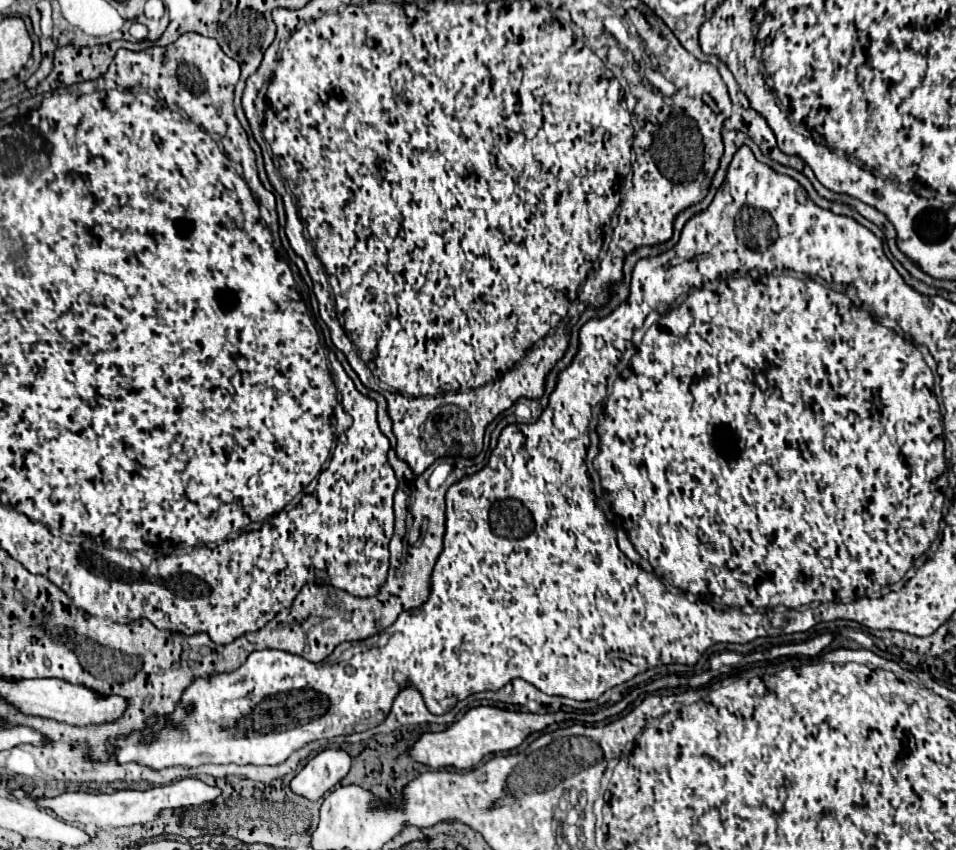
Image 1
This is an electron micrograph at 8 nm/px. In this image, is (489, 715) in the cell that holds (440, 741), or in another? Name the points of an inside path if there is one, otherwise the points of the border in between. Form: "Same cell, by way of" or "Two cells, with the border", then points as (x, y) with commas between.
Same cell, by way of (483, 725)

